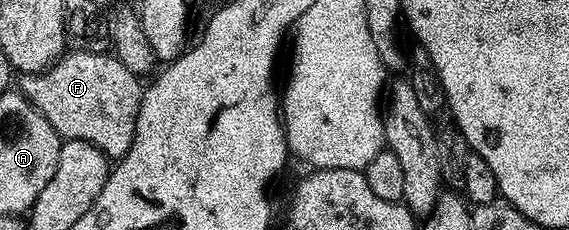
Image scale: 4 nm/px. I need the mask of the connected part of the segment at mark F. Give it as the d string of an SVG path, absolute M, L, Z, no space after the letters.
M92 49L76 50L80 51L69 50L44 71L21 74L19 94L50 121L61 140L93 143L109 160L121 159L134 137L142 94L141 80L111 53L99 55L96 51L88 51Z

